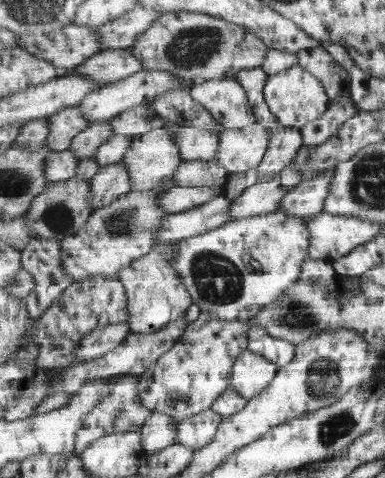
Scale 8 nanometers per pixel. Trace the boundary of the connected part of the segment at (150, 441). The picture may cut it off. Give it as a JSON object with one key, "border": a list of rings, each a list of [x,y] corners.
{"border":[[[164,412],[152,413],[142,427],[142,447],[146,454],[153,454],[177,443],[178,424]]]}

